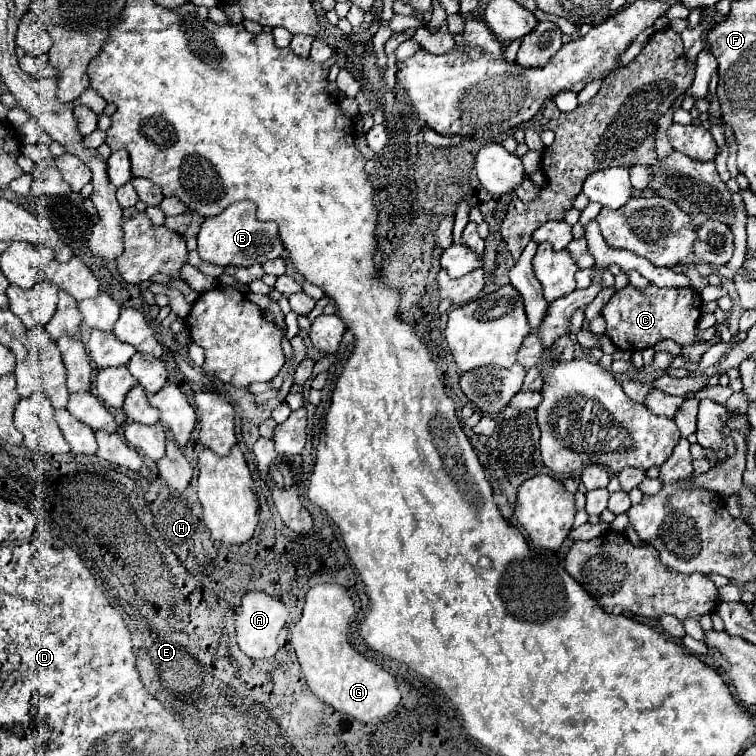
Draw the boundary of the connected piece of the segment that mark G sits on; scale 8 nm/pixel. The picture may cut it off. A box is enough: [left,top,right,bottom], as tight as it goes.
[290,584,400,722]

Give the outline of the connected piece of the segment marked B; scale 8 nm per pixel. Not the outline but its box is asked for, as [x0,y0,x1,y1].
[198,202,284,266]

